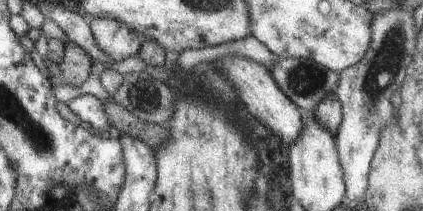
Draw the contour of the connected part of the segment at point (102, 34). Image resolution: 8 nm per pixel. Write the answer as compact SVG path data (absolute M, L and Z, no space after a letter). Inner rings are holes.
M93 17L89 23L97 46L107 56L111 56L114 62L139 52L142 38L126 24L115 19L99 17Z

